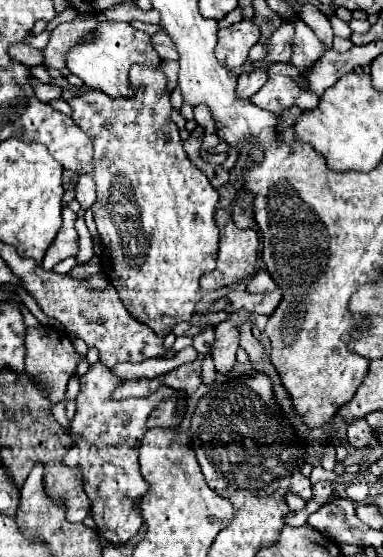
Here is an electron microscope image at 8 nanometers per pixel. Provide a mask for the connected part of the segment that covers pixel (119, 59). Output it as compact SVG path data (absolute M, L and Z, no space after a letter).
M99 22L99 26L87 34L81 42L77 42L67 52L67 70L71 74L77 74L87 88L101 90L109 94L111 98L129 96L129 68L131 64L145 64L151 68L157 68L161 58L157 56L155 48L151 46L151 40L145 32L135 30L127 22Z

